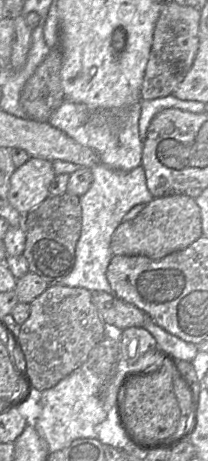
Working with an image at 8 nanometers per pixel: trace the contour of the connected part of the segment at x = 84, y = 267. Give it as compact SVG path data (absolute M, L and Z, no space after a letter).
M99 164L91 167L93 182L89 190L80 196L82 229L76 245L75 263L69 274L59 280L49 280L50 285L86 288L113 294L106 271L113 257L110 242L115 229L122 223L125 214L134 206L148 204L154 197L149 192L143 167L121 171Z

